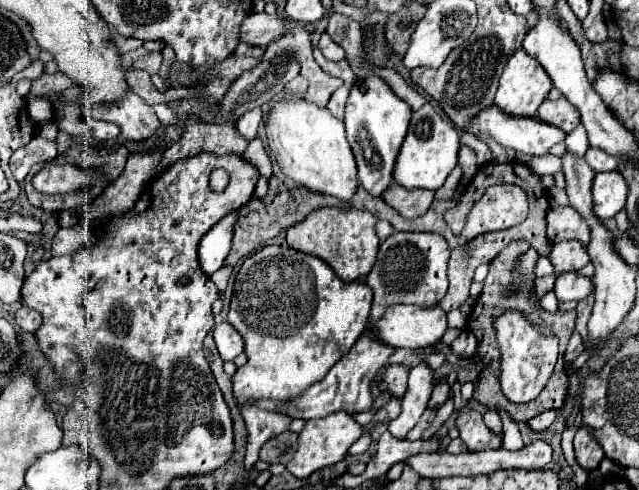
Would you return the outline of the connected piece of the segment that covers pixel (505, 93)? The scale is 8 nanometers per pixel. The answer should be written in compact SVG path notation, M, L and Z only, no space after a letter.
M517 50L503 68L499 90L495 94L495 104L511 116L535 116L537 108L547 98L551 88L553 82L549 80L549 74L541 68L541 64L537 64L537 60L533 60L533 56L529 56L525 50Z

